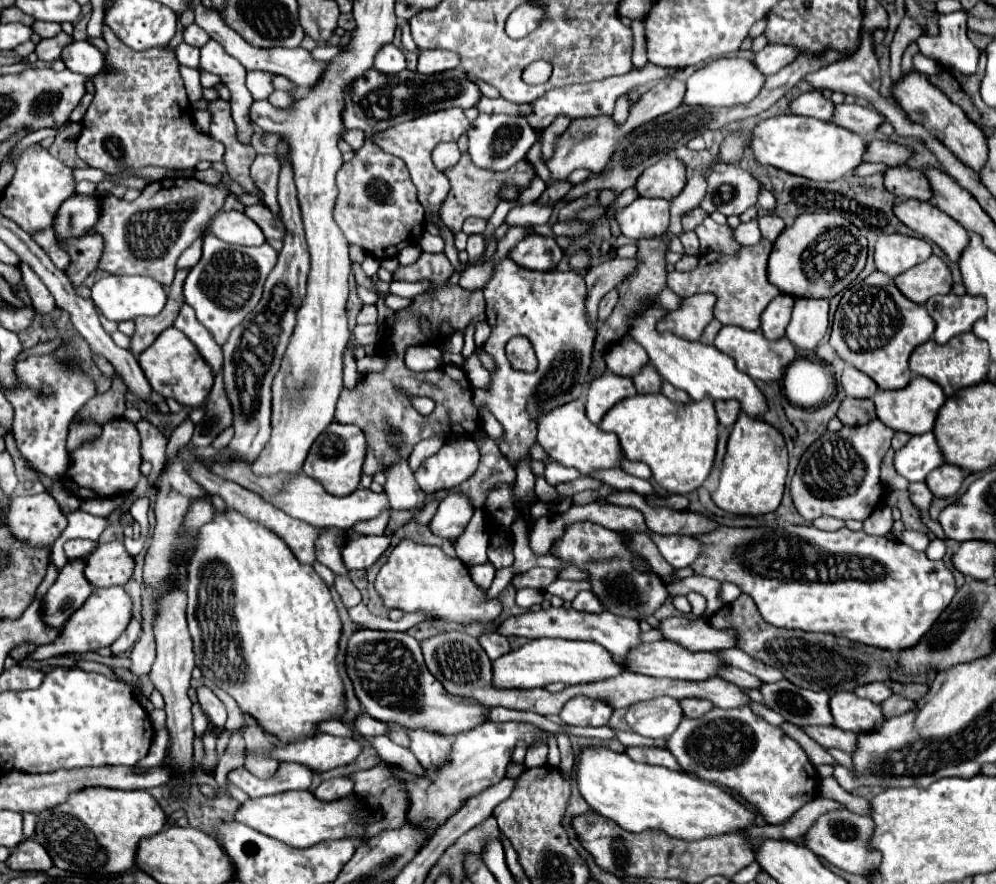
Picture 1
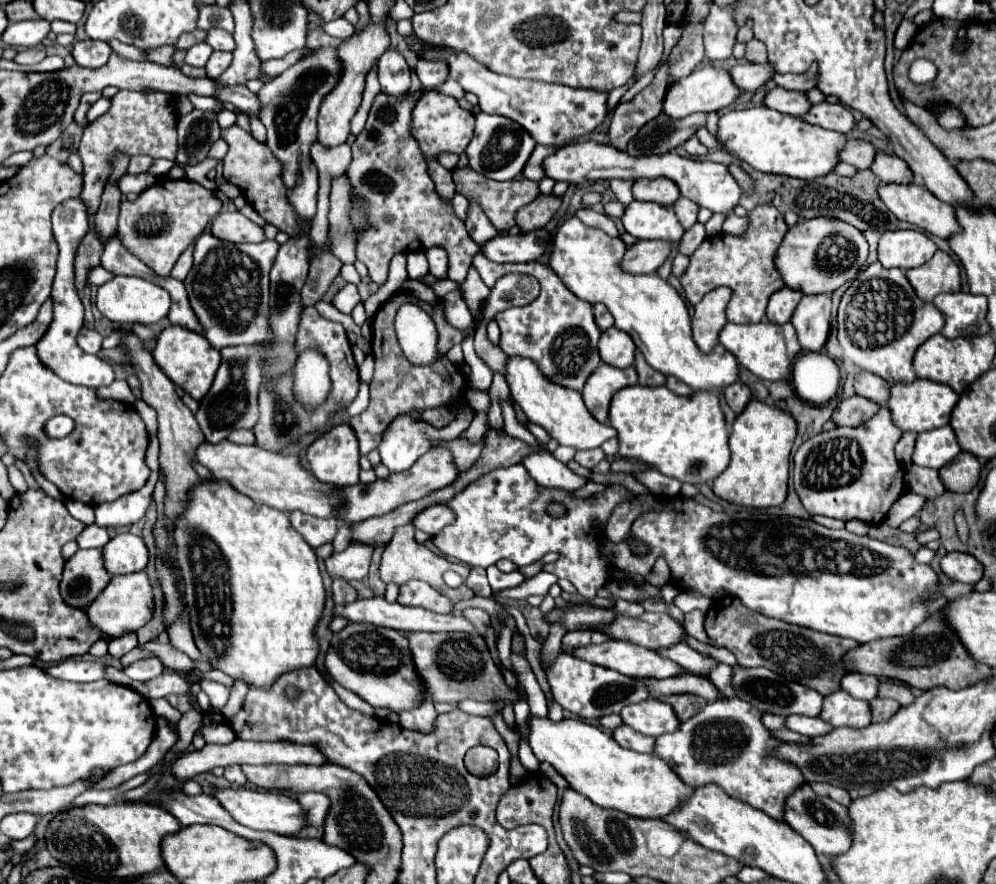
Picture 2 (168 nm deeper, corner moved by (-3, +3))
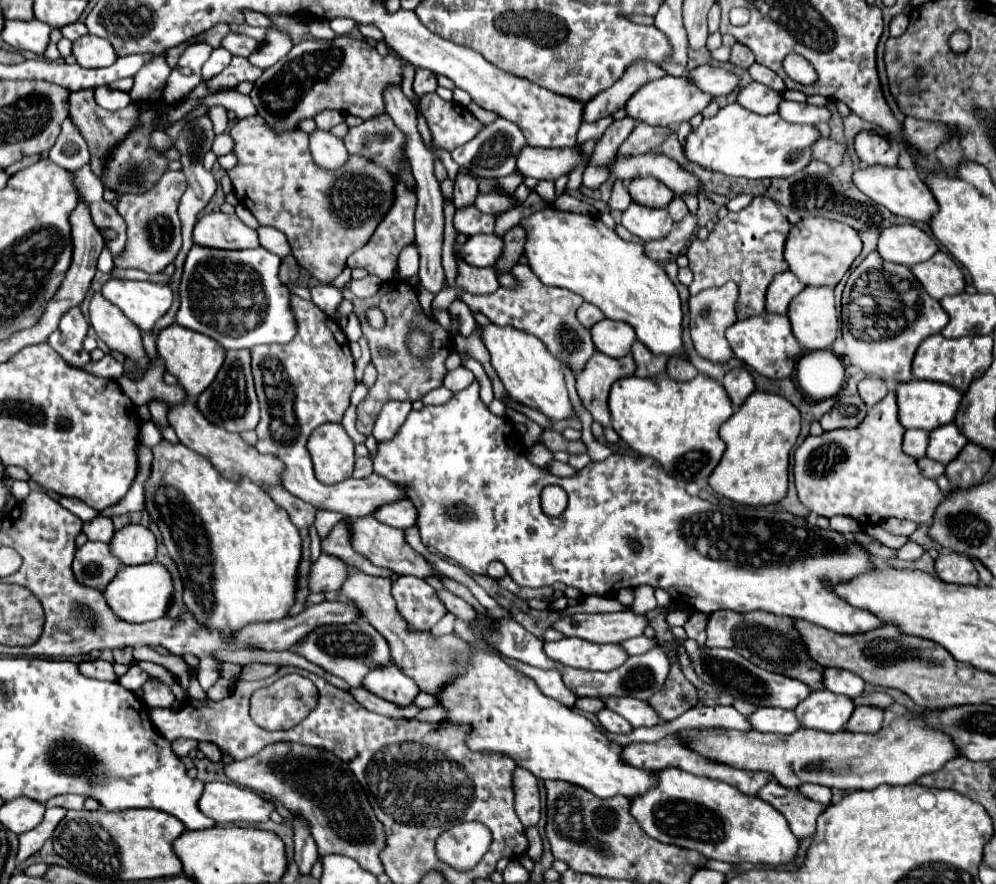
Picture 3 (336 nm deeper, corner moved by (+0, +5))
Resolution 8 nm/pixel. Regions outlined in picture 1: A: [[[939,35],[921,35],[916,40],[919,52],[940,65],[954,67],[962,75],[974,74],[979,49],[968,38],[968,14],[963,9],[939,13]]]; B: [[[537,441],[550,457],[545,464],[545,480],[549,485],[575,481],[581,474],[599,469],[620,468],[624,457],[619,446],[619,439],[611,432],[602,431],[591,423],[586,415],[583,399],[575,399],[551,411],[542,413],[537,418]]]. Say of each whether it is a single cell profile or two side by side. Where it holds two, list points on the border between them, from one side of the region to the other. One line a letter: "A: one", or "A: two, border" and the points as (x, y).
A: one
B: two, border (550, 460), (557, 460), (566, 466), (574, 466), (582, 473)

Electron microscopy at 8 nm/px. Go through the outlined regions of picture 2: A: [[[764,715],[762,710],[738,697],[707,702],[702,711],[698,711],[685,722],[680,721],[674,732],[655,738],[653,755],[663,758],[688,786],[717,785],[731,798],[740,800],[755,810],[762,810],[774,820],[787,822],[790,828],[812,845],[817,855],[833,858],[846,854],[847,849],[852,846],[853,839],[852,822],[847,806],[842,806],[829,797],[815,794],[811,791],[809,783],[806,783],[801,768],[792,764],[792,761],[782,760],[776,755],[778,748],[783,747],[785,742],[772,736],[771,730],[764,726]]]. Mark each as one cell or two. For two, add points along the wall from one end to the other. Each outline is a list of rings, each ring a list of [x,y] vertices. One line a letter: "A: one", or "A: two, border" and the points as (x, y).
A: two, border (807, 783), (804, 783), (785, 801), (782, 814), (784, 820)

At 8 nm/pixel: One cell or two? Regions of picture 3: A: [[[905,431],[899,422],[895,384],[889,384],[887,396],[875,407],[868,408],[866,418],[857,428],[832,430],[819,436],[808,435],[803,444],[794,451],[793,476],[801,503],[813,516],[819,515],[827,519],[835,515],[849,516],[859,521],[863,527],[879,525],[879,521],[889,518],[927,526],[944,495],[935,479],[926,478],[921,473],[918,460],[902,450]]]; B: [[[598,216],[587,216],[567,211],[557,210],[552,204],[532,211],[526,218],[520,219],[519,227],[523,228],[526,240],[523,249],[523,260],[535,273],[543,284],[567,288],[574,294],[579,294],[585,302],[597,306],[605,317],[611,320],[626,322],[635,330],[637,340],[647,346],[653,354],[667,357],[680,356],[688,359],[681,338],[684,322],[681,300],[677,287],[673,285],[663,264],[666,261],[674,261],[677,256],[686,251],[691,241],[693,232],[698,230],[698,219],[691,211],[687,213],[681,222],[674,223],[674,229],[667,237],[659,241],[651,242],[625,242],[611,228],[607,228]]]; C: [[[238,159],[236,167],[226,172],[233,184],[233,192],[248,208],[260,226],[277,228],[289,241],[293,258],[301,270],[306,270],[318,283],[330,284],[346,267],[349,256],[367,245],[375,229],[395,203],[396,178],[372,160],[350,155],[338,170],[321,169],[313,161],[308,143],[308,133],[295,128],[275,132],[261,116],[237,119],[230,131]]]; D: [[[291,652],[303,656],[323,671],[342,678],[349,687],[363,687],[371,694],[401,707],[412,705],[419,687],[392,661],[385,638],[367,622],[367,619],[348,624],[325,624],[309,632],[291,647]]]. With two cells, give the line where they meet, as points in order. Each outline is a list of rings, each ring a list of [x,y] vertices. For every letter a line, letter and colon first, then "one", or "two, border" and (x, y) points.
A: one
B: two, border (644, 243), (644, 251), (652, 259), (661, 262)
C: one
D: two, border (391, 661), (374, 666), (362, 678), (362, 686)

